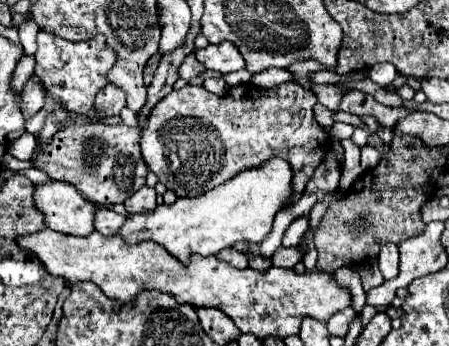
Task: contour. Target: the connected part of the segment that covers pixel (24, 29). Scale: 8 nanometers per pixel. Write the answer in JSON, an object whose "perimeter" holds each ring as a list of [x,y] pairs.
{"perimeter":[[[33,16],[27,22],[23,22],[23,26],[17,26],[17,30],[19,30],[19,38],[21,38],[25,54],[35,54],[35,50],[37,50],[35,36],[39,32],[39,26],[33,22]]]}

